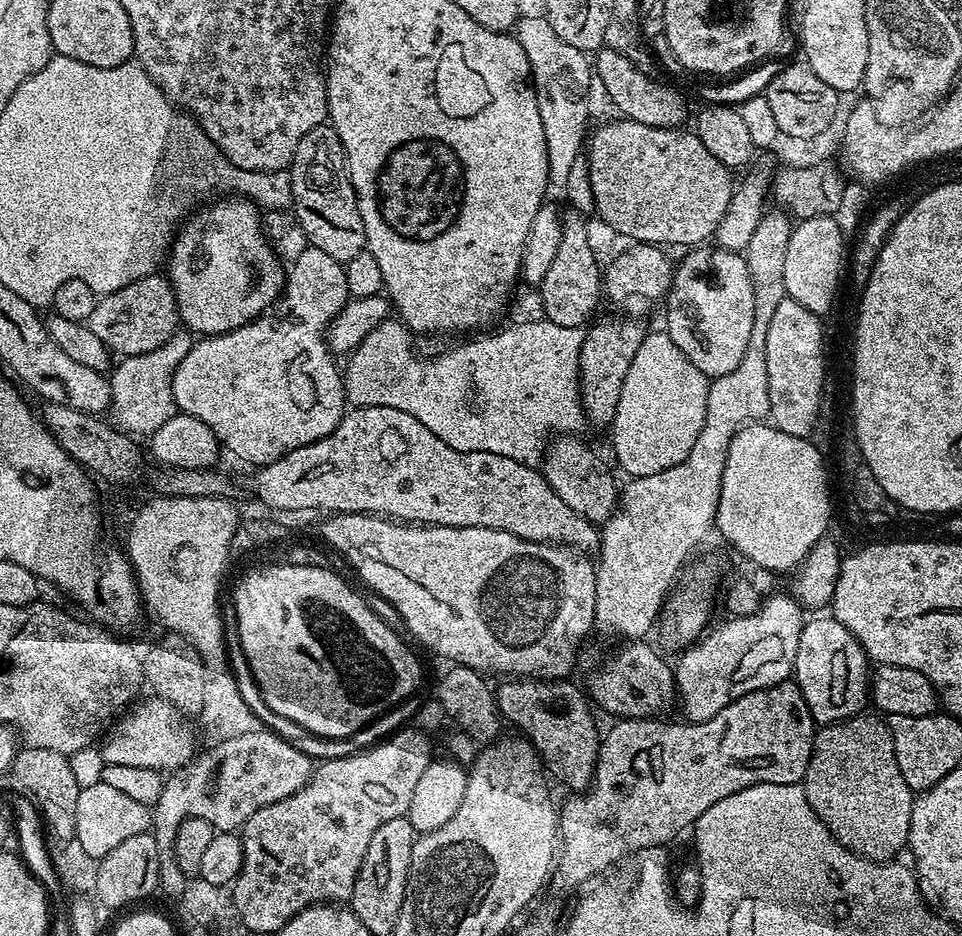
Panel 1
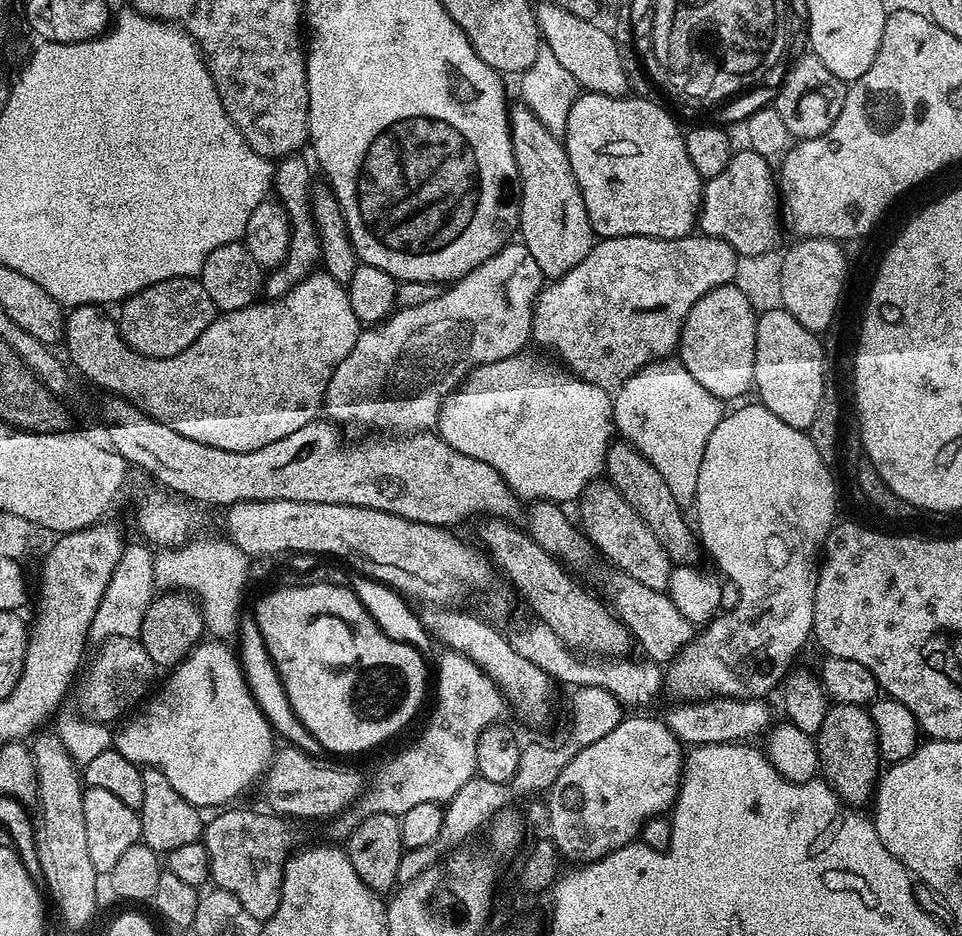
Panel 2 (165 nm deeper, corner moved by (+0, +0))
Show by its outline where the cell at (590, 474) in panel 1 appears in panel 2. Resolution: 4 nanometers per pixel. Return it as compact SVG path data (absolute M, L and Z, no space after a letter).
M599 478L588 484L579 496L580 520L582 531L591 547L596 548L609 560L609 565L615 566L625 576L642 582L642 586L650 586L650 590L665 591L672 580L674 565L670 554L654 538L654 530L634 514L630 502L618 494L614 485L608 483L607 479Z

